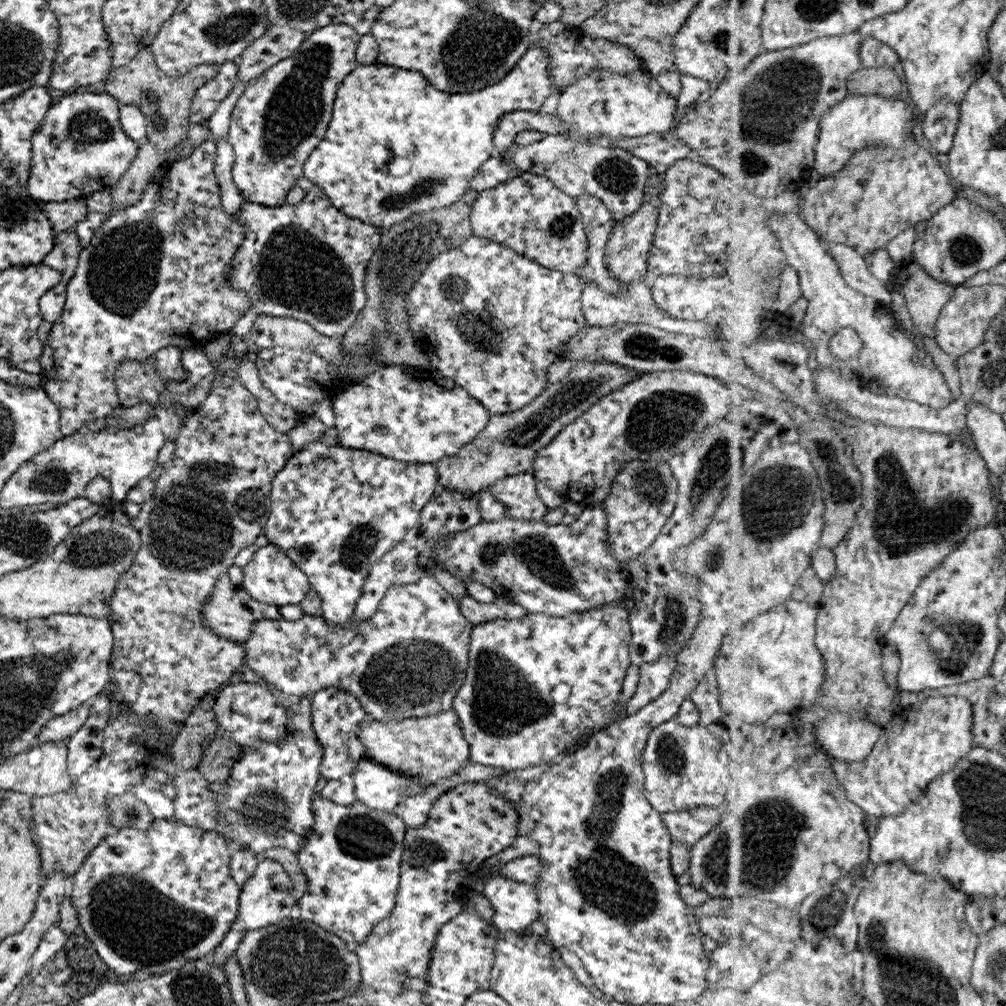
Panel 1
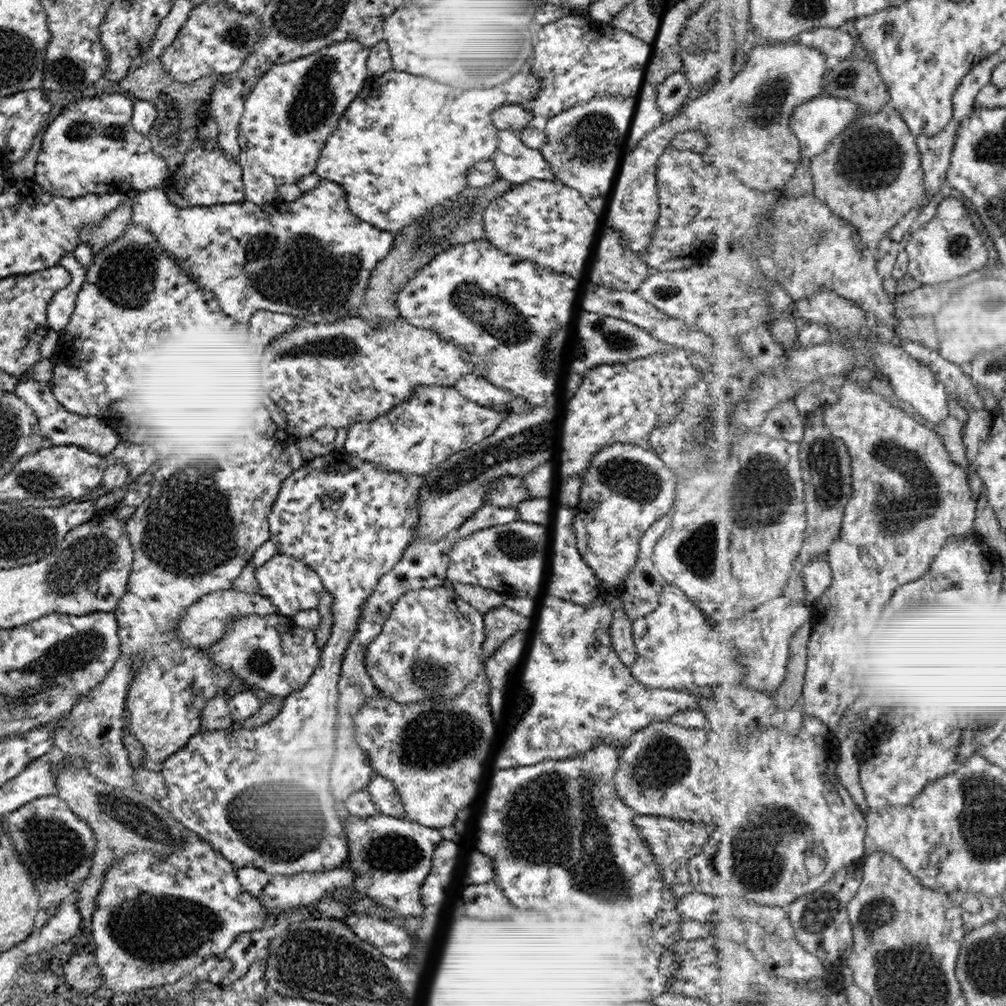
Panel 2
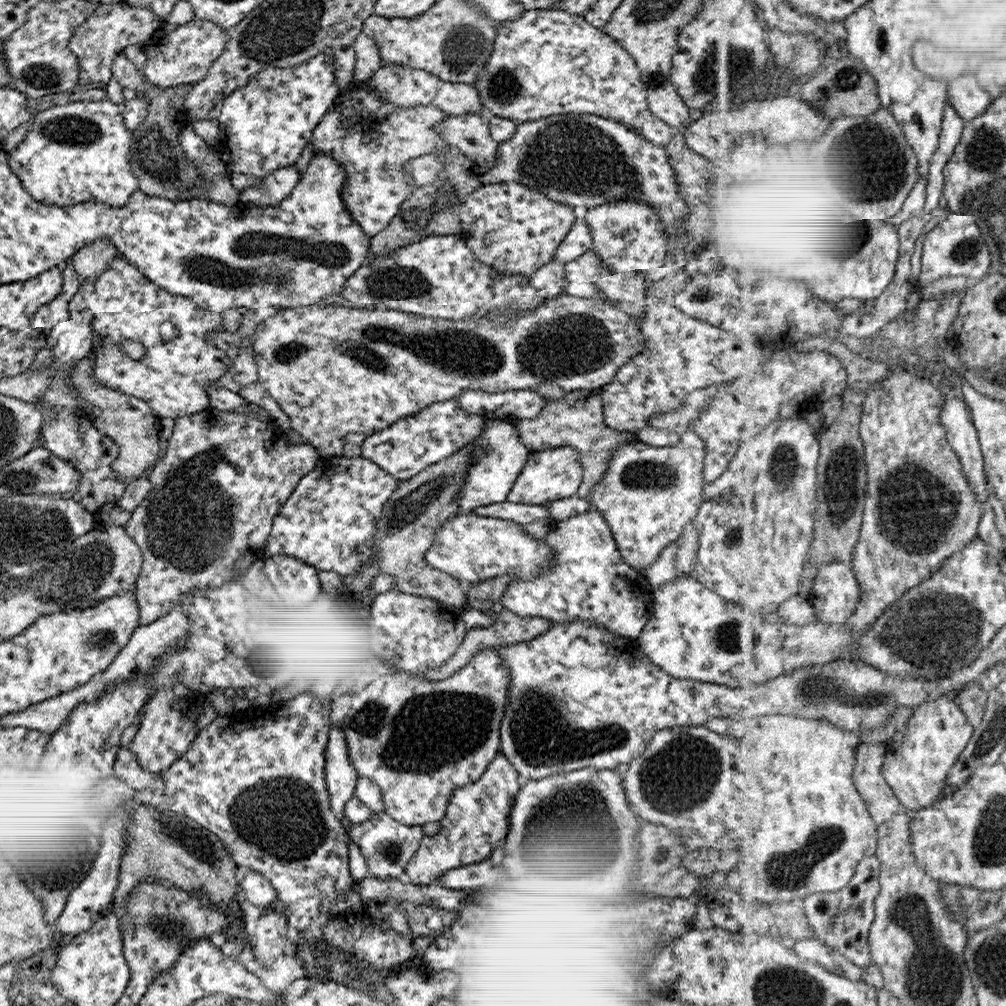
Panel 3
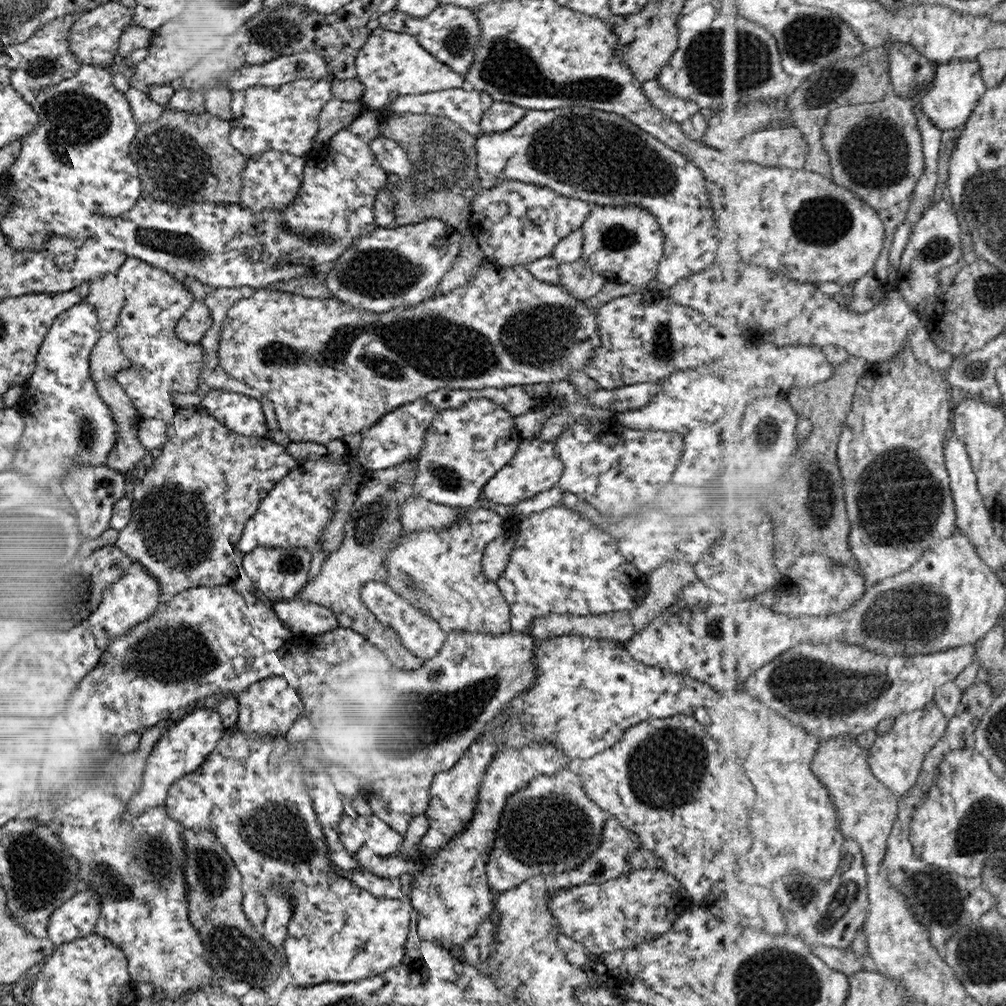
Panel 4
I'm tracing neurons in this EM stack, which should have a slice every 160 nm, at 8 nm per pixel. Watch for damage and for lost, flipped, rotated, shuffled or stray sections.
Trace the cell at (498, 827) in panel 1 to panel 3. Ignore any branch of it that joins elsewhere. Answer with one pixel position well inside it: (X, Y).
(477, 818)

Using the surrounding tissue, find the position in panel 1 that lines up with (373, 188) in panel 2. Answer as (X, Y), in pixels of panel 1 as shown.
(363, 186)

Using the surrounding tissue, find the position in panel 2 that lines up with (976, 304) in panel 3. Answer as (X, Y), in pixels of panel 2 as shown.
(958, 304)

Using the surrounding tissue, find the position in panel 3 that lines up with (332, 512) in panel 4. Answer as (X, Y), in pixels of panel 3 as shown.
(349, 522)

